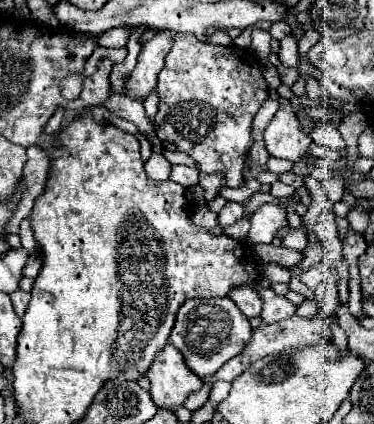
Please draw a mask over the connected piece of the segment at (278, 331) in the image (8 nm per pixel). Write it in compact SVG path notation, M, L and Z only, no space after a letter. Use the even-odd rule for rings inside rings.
M316 314L314 318L300 318L300 316L292 316L292 318L286 318L278 324L260 324L258 328L252 330L252 340L250 344L244 348L244 352L240 356L236 356L234 360L230 360L220 372L216 372L214 376L208 376L208 378L202 378L204 382L212 384L214 380L228 380L232 382L238 374L242 374L254 360L262 358L262 356L268 356L268 354L282 354L284 348L298 348L298 346L314 346L318 344L322 338L326 338L330 332L324 324L324 320Z

